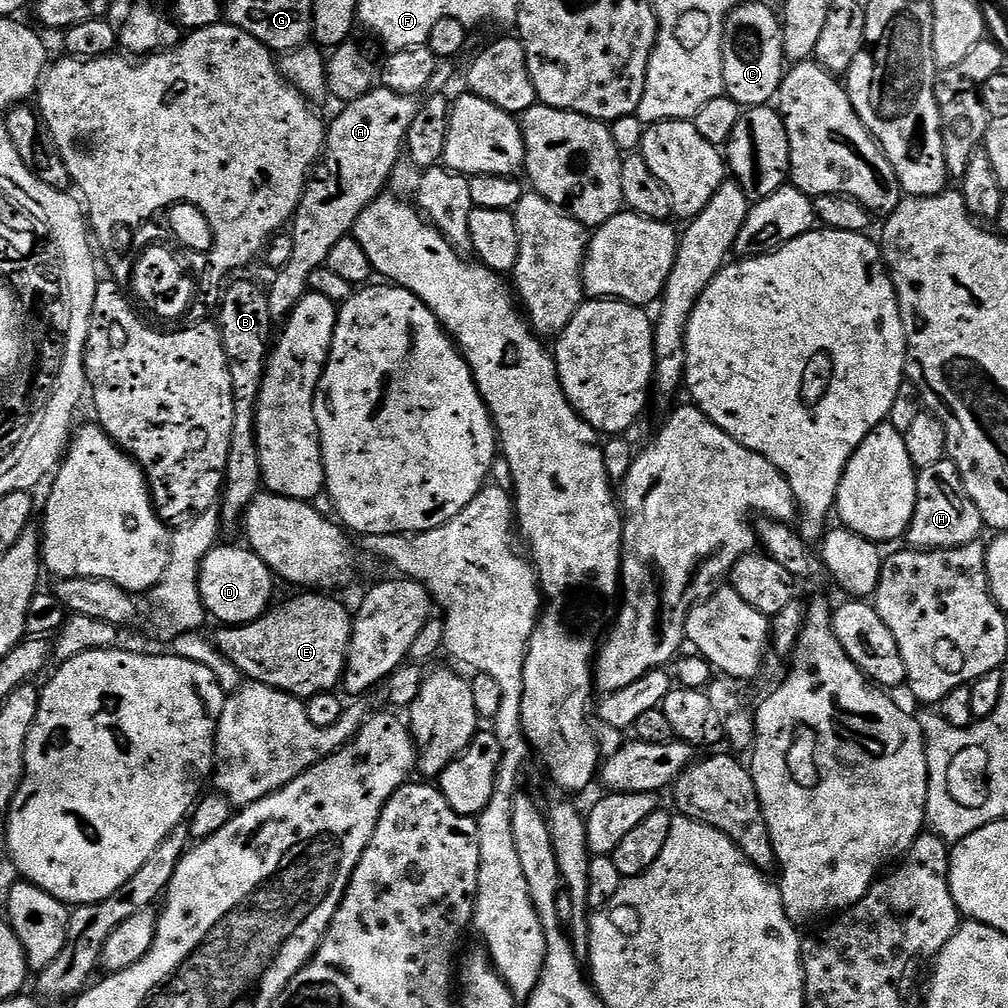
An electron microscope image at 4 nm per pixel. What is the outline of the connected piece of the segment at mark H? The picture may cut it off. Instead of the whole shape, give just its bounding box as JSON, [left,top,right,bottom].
[906,459,986,548]

